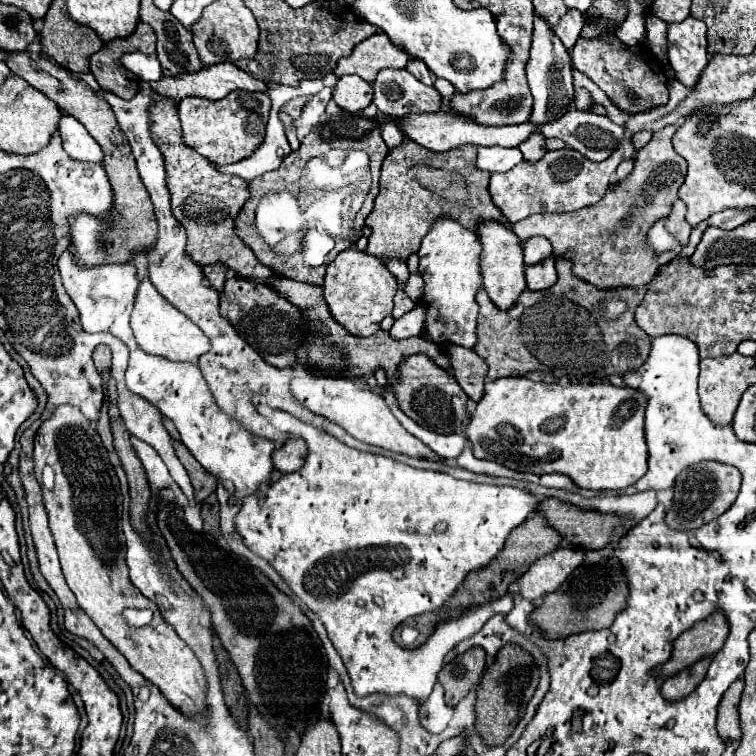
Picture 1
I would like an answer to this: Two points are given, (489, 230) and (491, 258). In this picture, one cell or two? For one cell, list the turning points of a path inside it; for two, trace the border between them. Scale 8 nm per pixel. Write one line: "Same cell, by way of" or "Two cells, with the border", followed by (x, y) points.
Same cell, by way of (491, 244)

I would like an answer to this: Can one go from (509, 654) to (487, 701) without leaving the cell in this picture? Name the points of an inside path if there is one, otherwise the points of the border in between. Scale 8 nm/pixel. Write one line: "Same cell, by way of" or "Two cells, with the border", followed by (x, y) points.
Same cell, by way of (508, 678)

